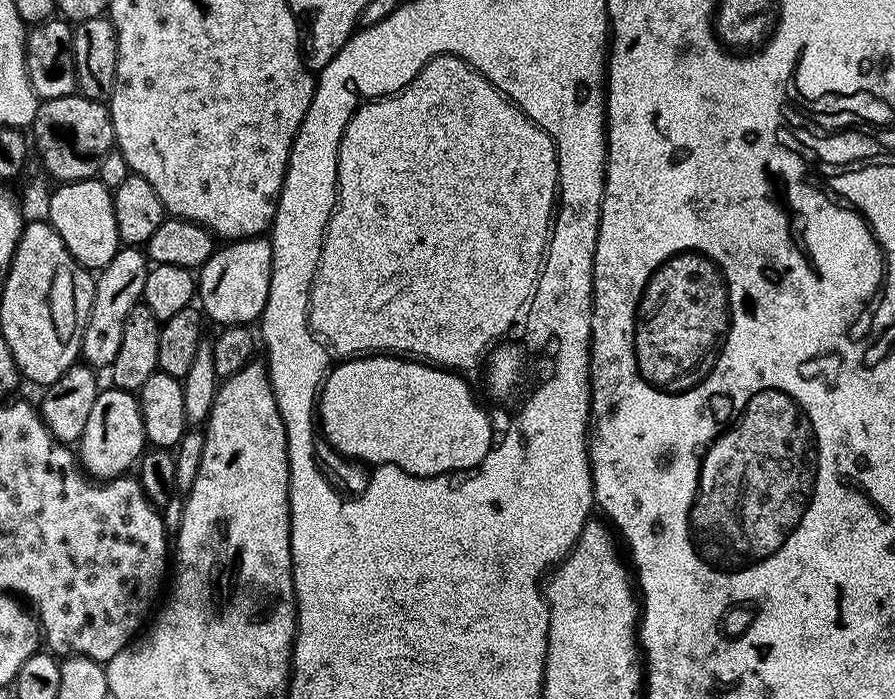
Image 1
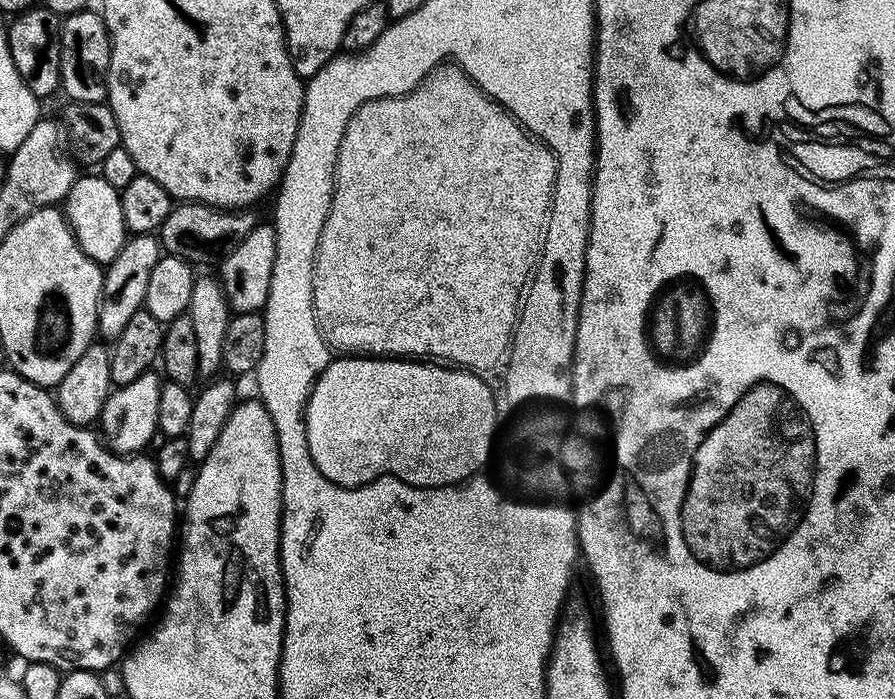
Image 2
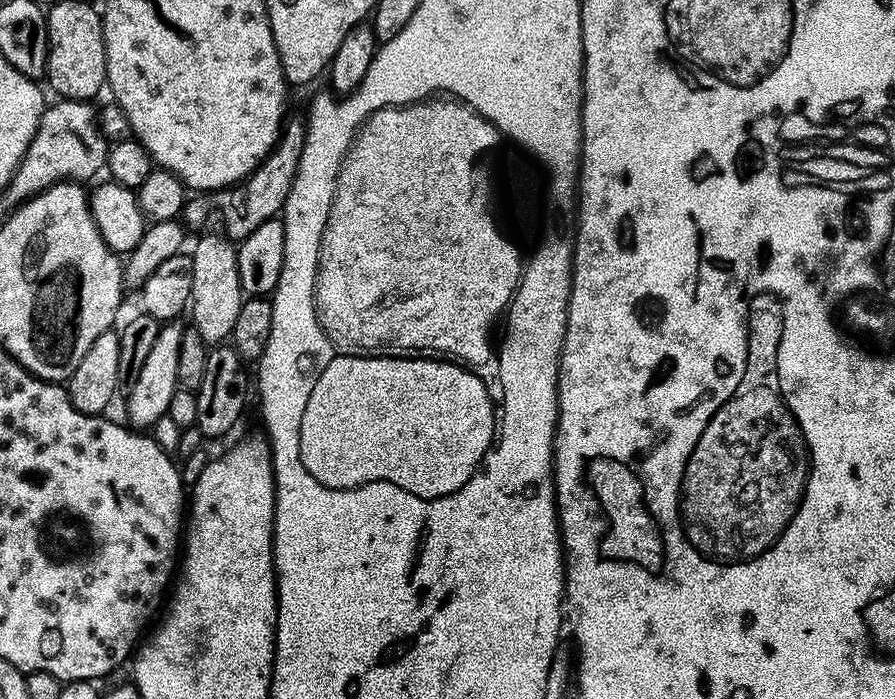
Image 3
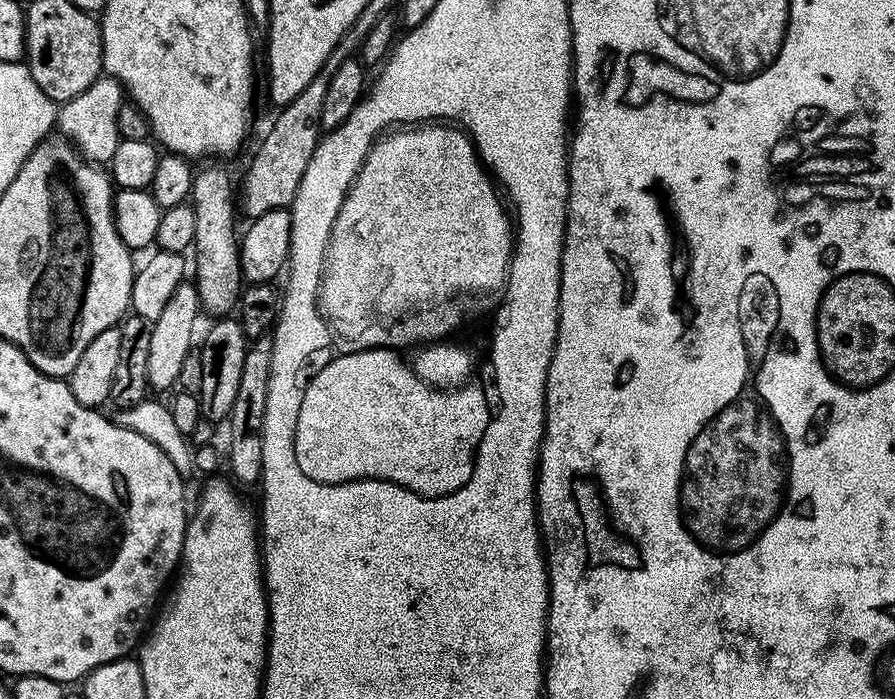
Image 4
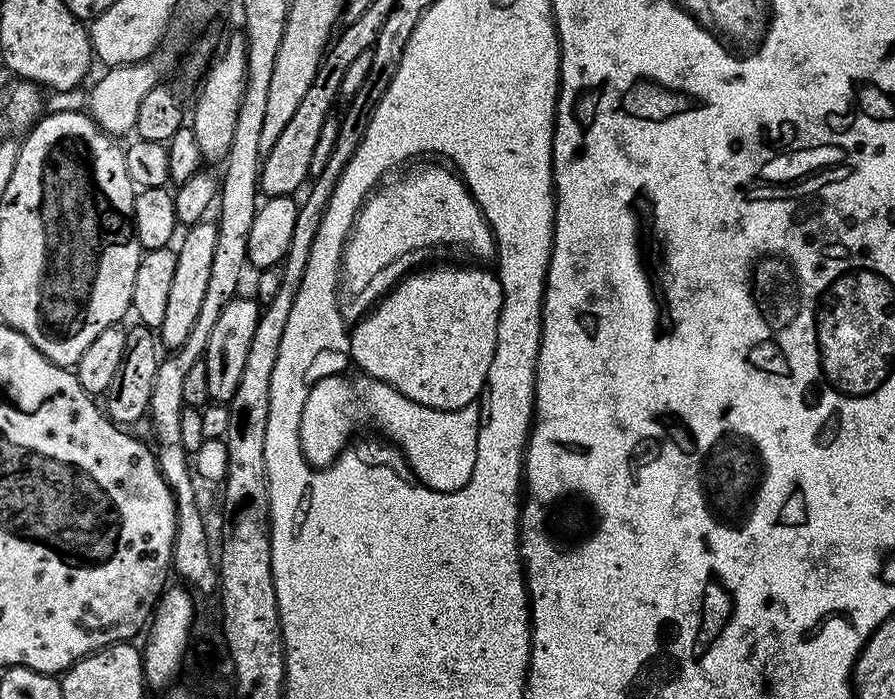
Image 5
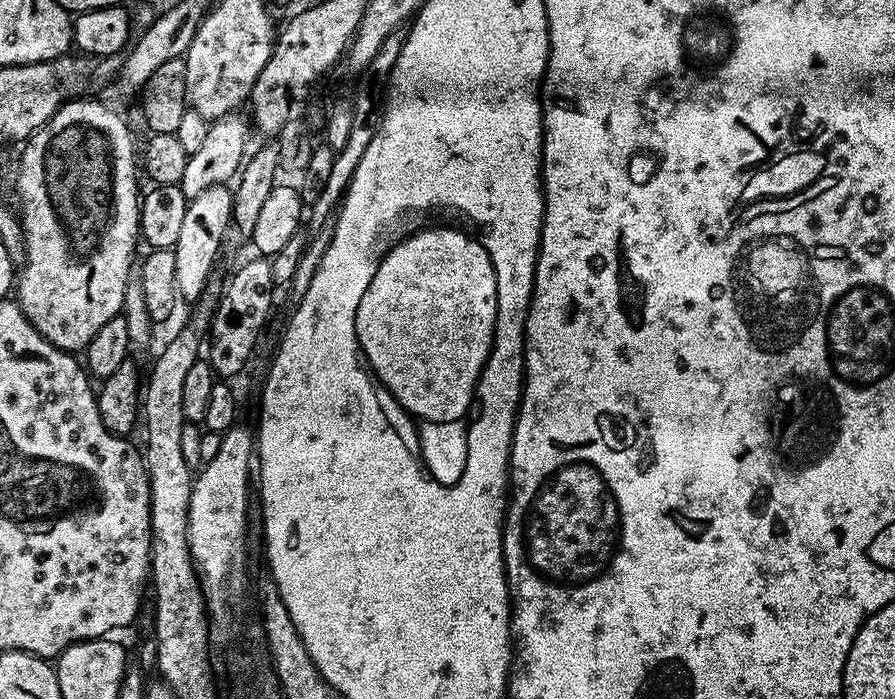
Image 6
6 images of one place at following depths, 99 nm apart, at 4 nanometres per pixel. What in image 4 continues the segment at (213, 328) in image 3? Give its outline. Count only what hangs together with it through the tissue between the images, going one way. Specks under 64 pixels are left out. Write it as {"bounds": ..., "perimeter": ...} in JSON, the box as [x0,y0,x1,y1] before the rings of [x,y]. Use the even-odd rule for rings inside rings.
{"bounds":[190,168,242,318],"perimeter":[[[204,168],[196,172],[196,180],[192,183],[192,194],[190,197],[190,207],[194,210],[194,253],[196,252],[196,277],[194,283],[198,290],[200,307],[205,313],[208,312],[212,318],[224,318],[228,312],[237,307],[242,291],[242,277],[240,275],[240,246],[238,243],[238,230],[234,226],[236,220],[235,212],[238,212],[234,205],[234,184],[228,177],[228,172],[224,168]]]}

